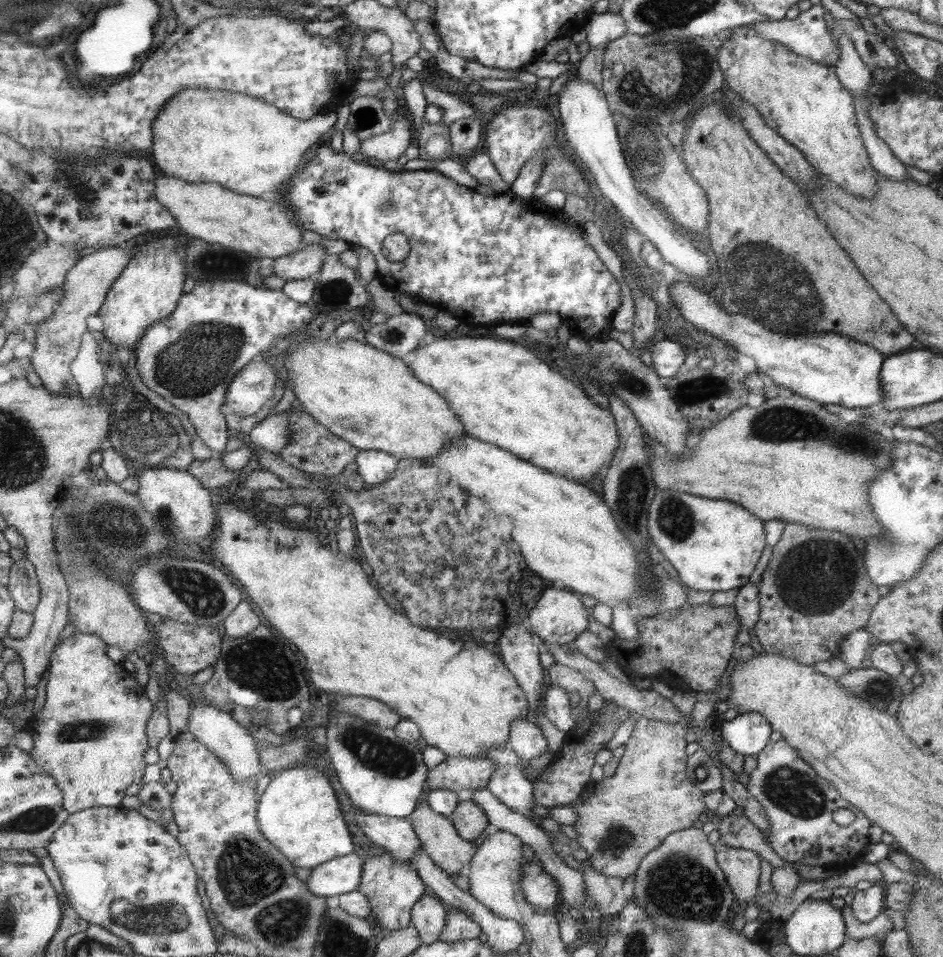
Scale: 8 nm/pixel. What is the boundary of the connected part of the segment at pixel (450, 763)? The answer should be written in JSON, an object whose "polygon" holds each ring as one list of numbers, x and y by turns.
{"polygon":[[481,755,446,757,428,770,428,791,442,788,453,794,461,794,463,790,481,790,495,772,495,768,497,764,489,762]]}

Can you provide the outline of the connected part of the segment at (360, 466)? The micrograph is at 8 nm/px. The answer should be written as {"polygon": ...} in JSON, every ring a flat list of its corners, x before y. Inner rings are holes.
{"polygon":[[358,450,354,462,356,473,362,478,367,487,378,485,394,477,398,459,394,455,380,450]]}

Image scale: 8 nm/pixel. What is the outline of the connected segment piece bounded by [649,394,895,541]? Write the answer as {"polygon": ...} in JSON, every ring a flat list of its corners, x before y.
{"polygon":[[792,394,787,398,767,399,760,407,746,406,734,410,699,434,691,458,669,458,667,464,663,456,655,458,655,454,651,454,649,466,659,490,673,488,701,498,722,499,737,503,763,521,779,520,785,524,837,531,849,538,865,541,881,535,881,528,867,500,867,486,892,463,894,445,879,432,870,431,855,421,845,423,837,414,825,411,818,402]]}

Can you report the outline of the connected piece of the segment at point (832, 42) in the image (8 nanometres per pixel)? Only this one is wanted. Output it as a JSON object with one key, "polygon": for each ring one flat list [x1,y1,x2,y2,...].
{"polygon":[[819,3,816,6,811,6,805,12,799,12,793,20,757,22,754,25,739,26,738,28,756,31,763,39,790,48,791,51,795,52,795,55,811,58,815,62,822,62,823,66,833,67,839,58,839,46,837,46,835,35,830,36,829,32,826,33,823,12,824,8]]}

